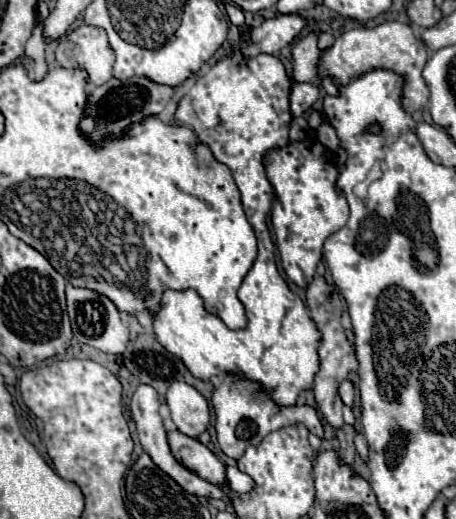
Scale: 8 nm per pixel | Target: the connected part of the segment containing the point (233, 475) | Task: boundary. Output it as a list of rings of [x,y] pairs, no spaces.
[[[227,467],[227,481],[235,493],[249,493],[253,489],[253,479],[241,473],[237,467]]]

